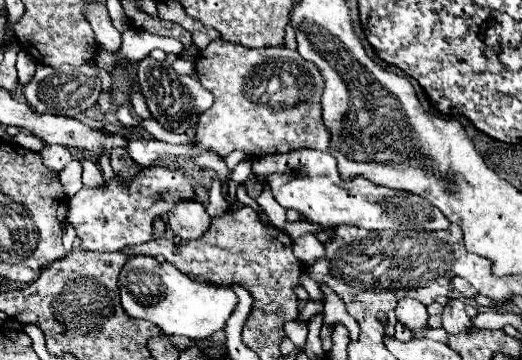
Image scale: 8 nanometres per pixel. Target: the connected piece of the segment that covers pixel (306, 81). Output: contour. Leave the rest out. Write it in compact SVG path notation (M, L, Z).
M219 38L199 52L195 70L199 82L215 96L213 106L199 114L197 148L167 146L159 140L135 140L127 150L139 166L153 166L163 154L187 158L203 150L213 150L219 156L227 156L233 150L243 150L247 156L265 156L299 148L327 150L329 134L321 120L323 80L311 62L305 60L303 64L297 50L287 50L285 46L247 50Z

